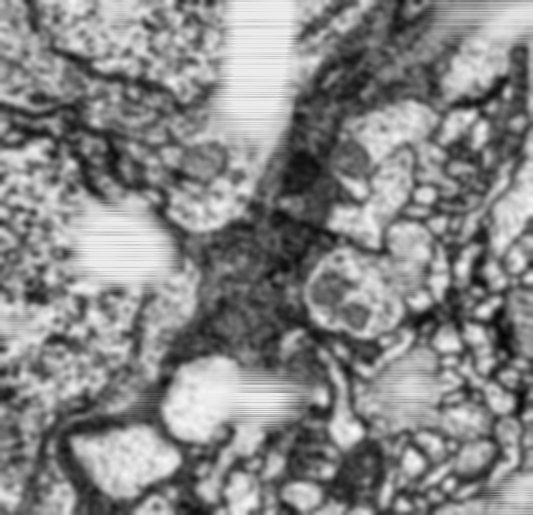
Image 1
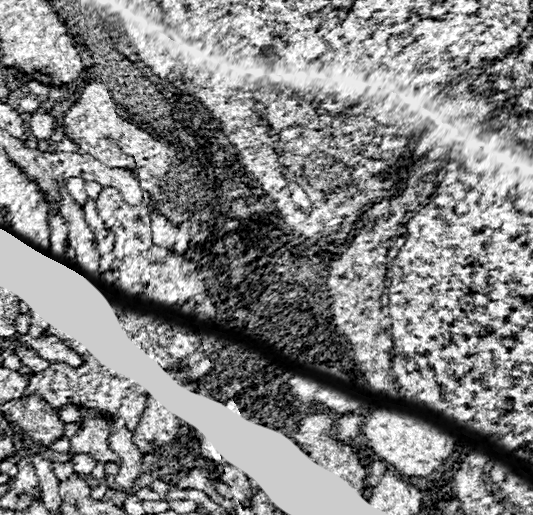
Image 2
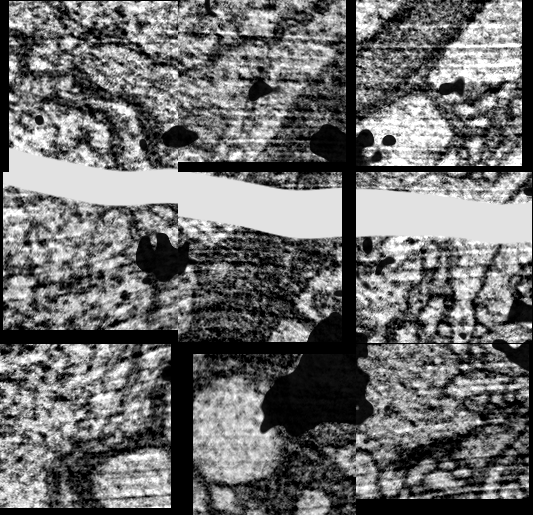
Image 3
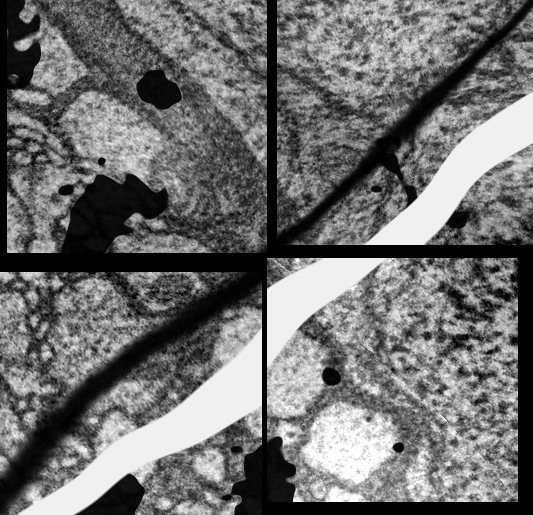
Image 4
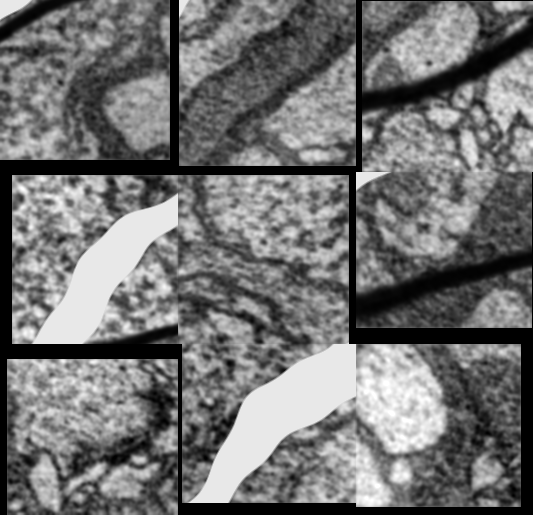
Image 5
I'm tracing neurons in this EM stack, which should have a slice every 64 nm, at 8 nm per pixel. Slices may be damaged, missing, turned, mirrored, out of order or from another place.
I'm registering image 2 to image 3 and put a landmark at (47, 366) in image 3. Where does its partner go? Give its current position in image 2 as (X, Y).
(467, 352)

